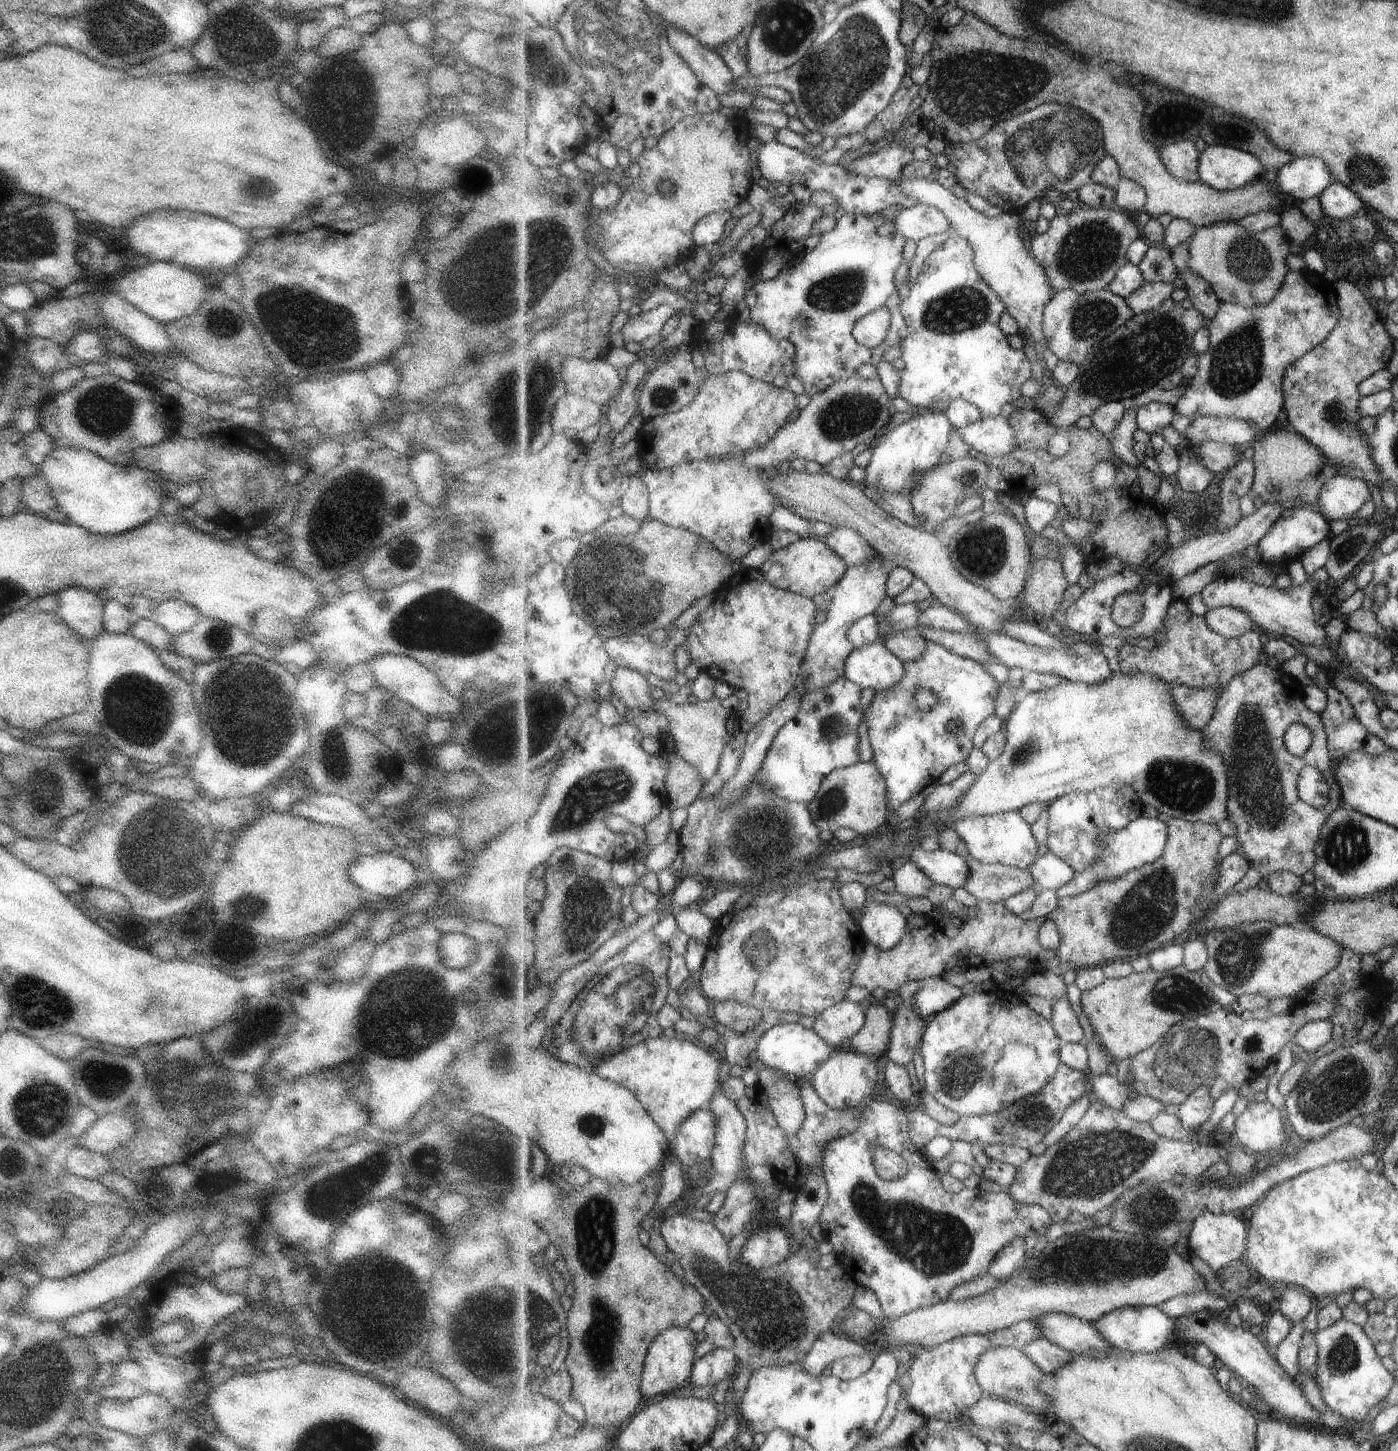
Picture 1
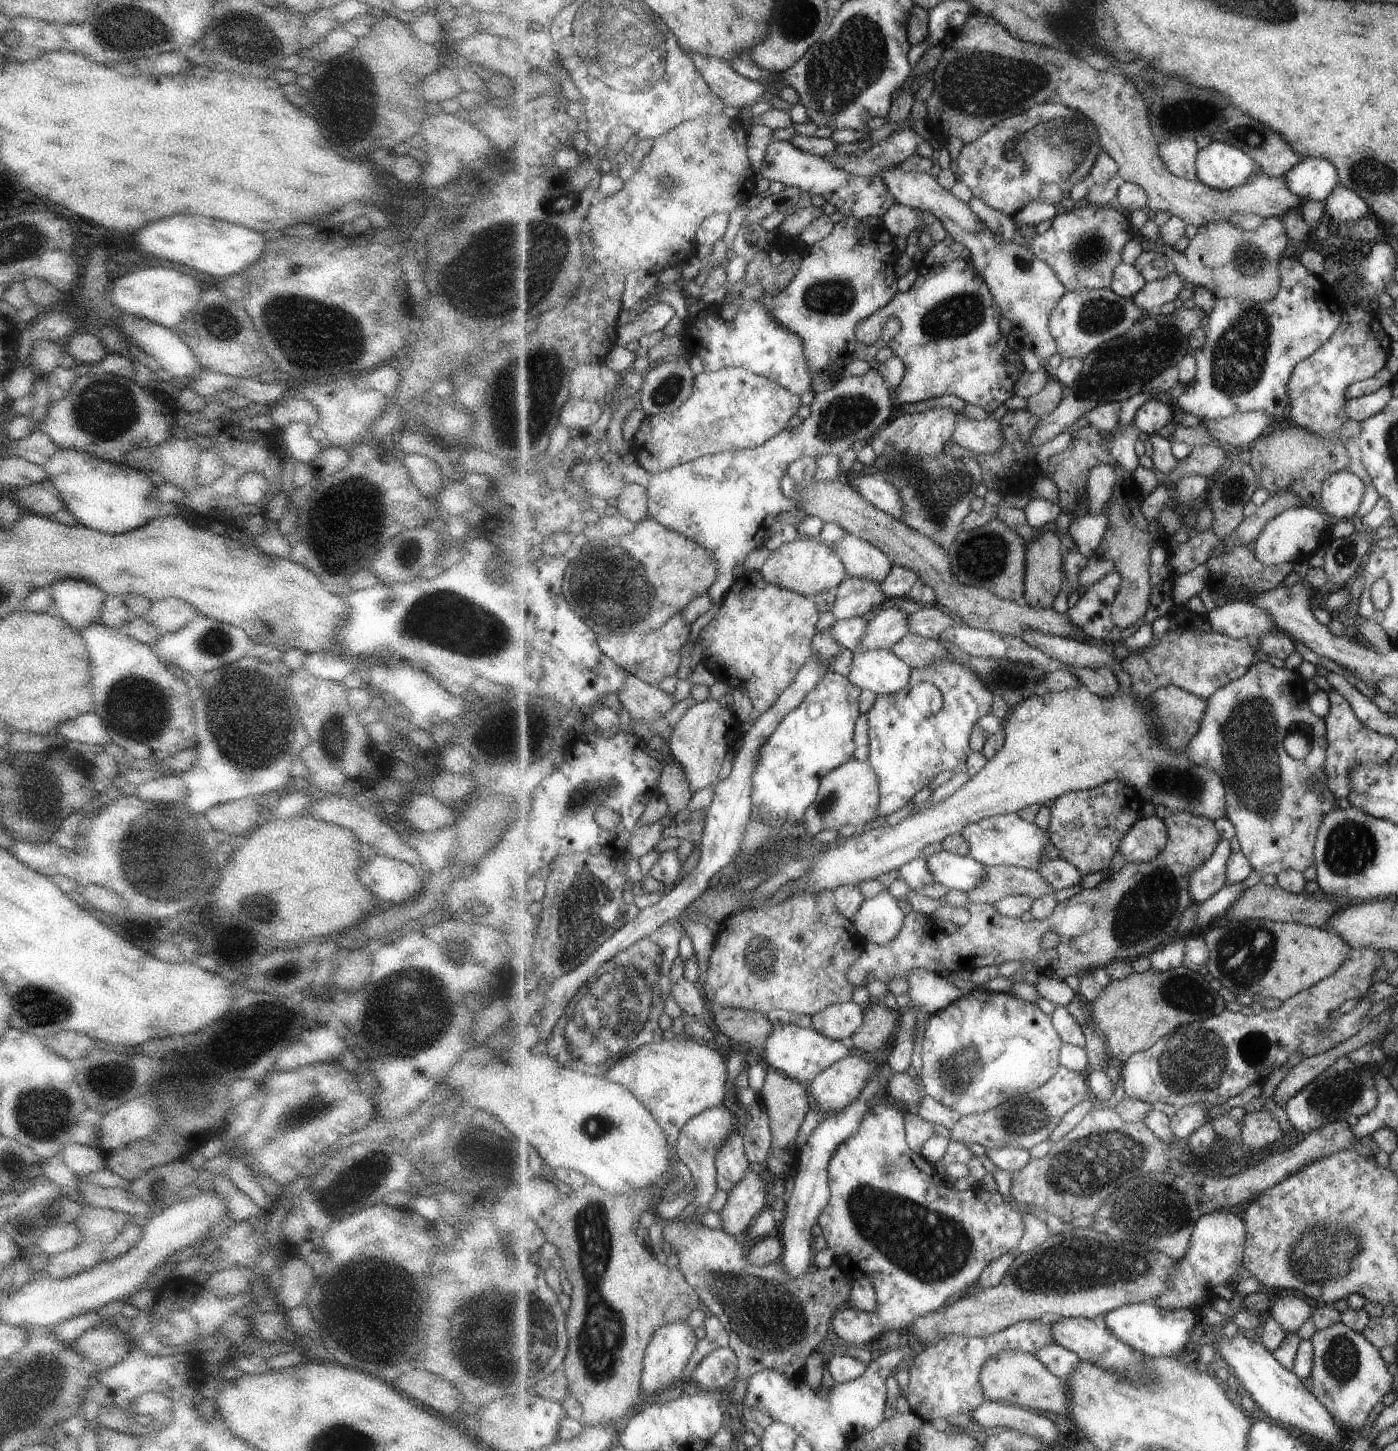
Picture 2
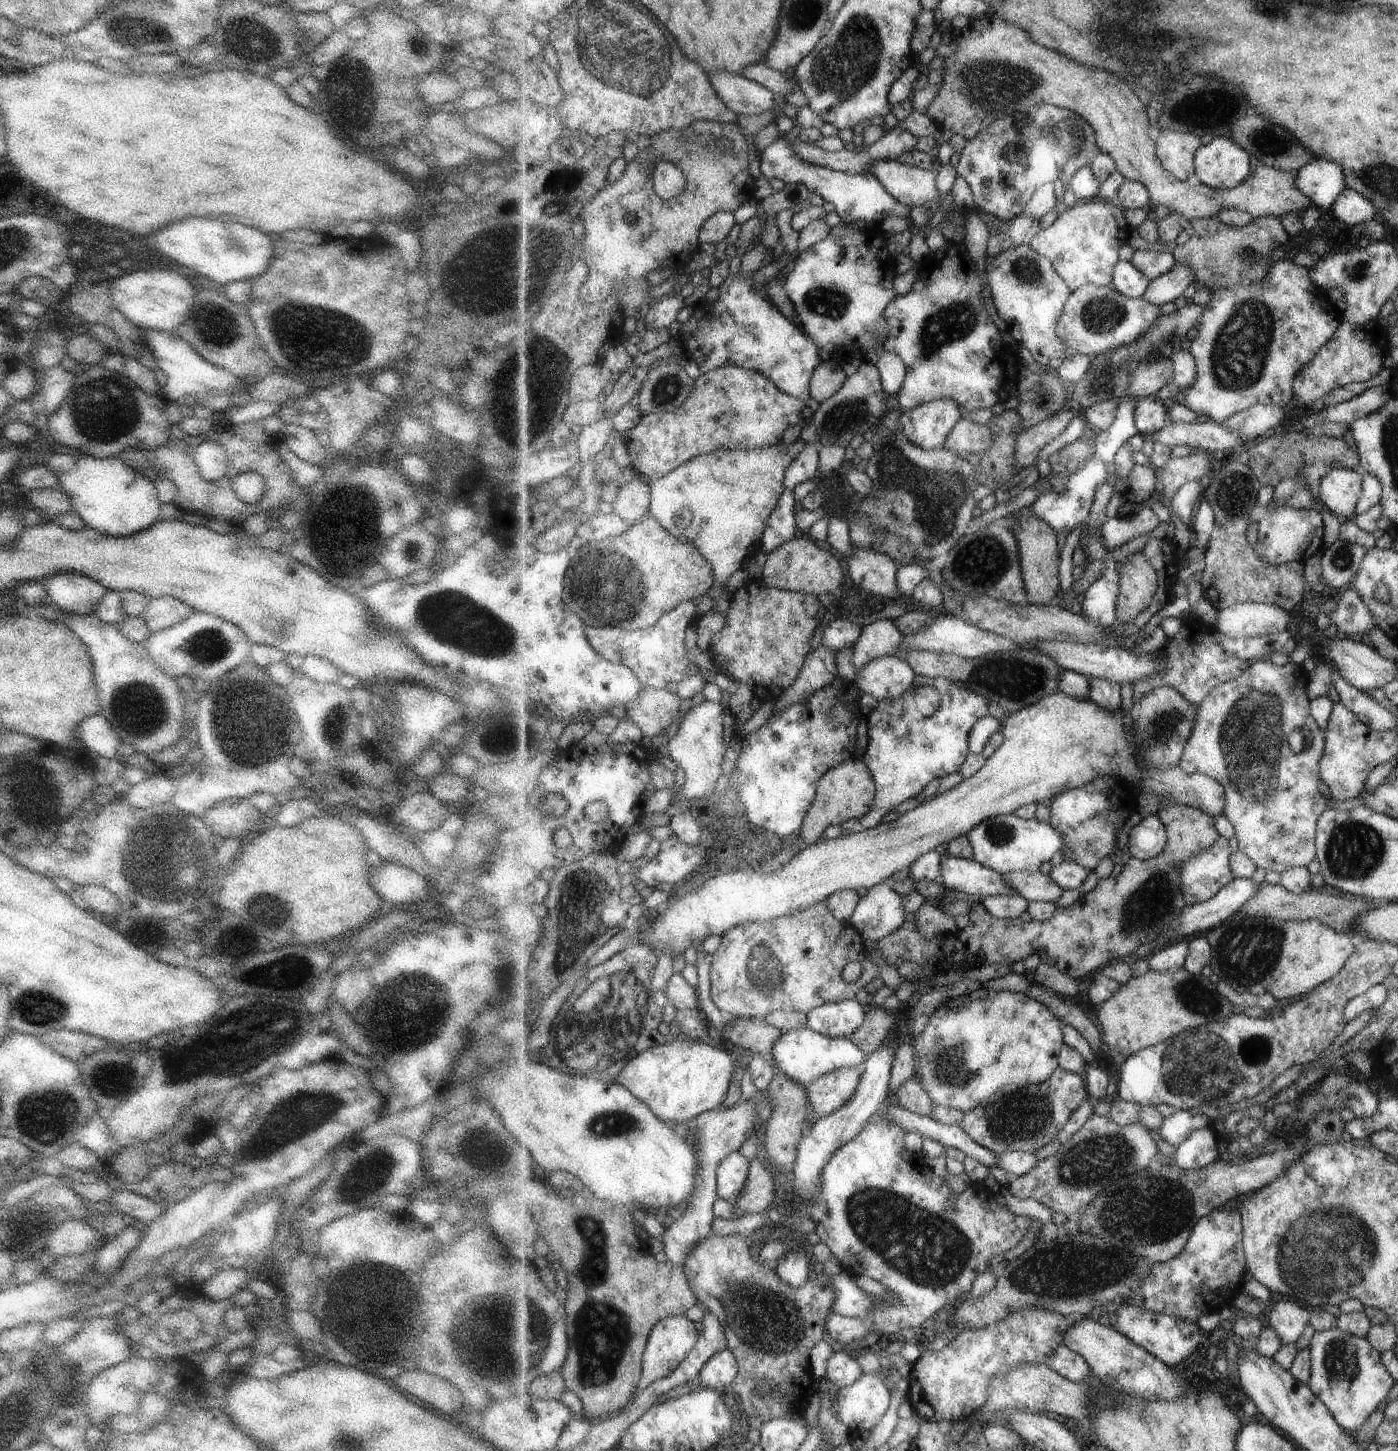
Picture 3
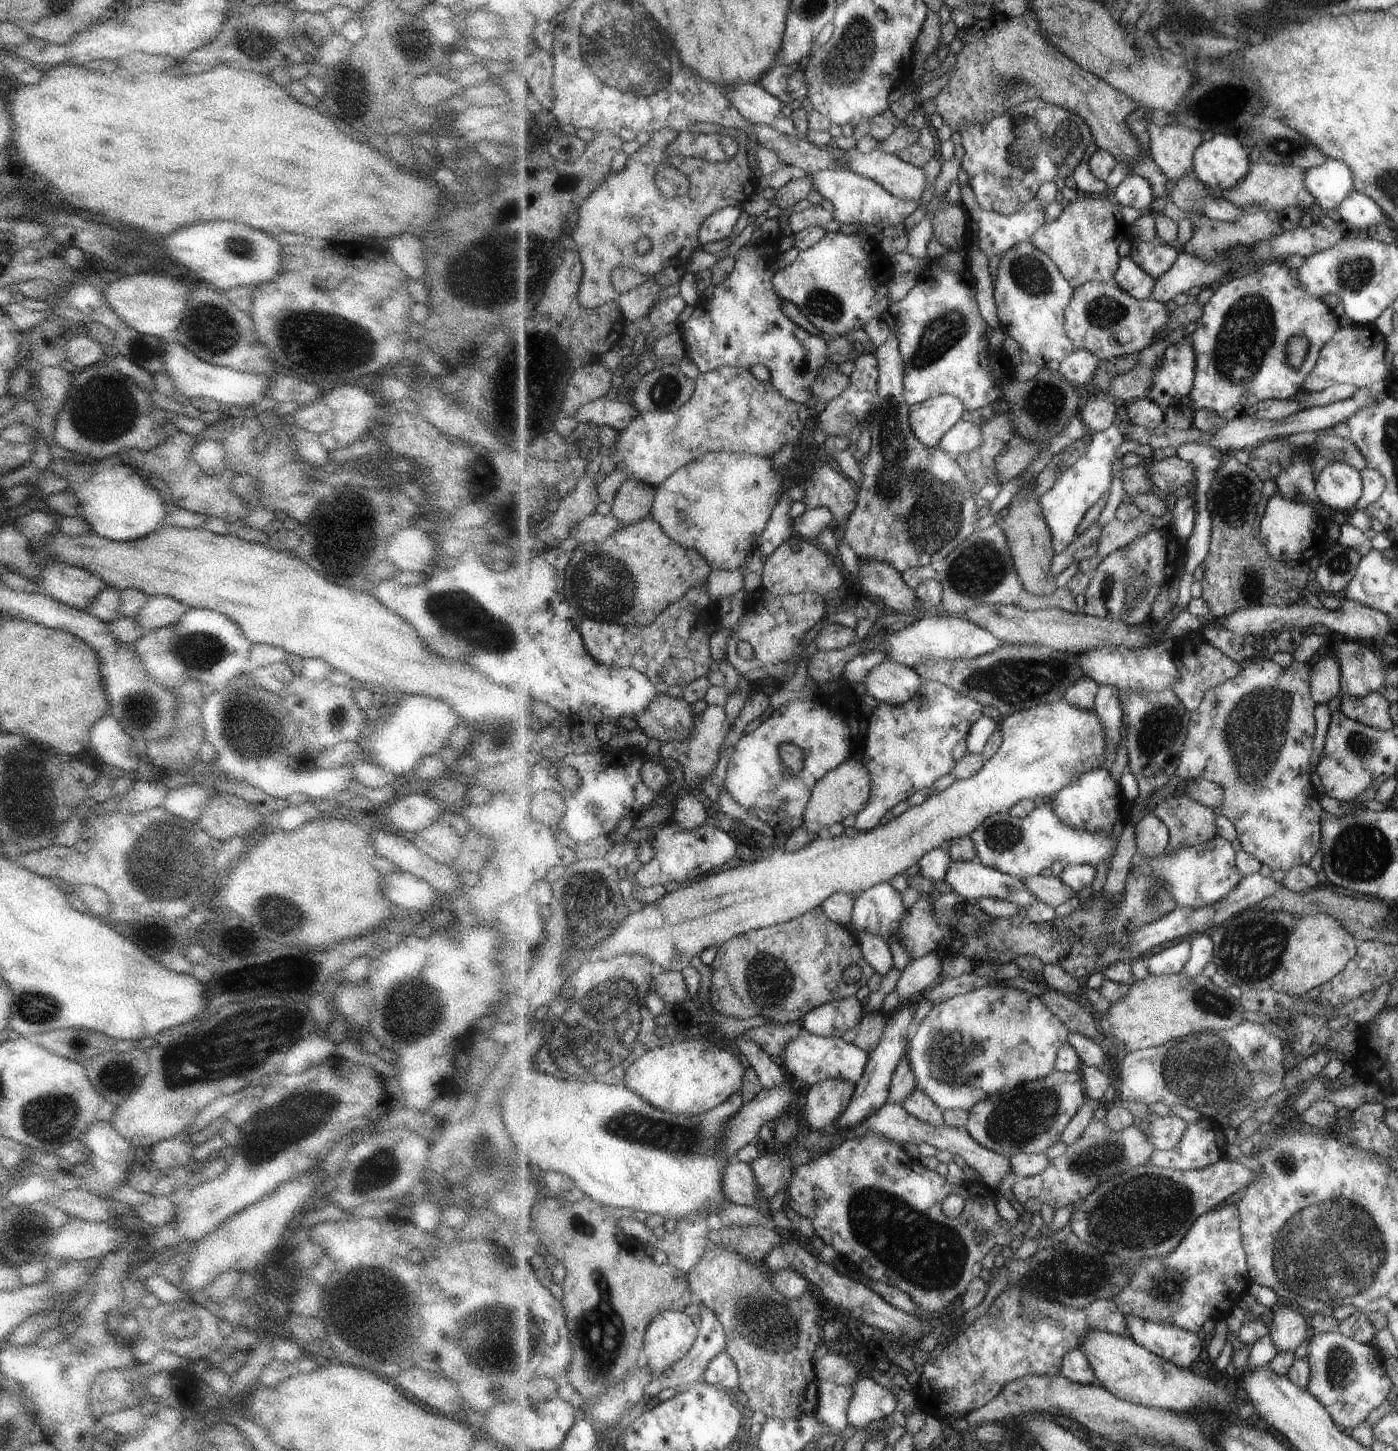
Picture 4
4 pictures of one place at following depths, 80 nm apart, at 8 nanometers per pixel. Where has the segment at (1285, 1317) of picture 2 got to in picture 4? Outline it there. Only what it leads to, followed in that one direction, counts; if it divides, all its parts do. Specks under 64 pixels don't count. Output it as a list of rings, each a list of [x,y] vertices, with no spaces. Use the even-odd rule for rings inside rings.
[[[1287,1306],[1270,1311],[1272,1323],[1270,1324],[1270,1336],[1277,1348],[1277,1352],[1294,1352],[1305,1340],[1311,1337],[1313,1332],[1307,1328],[1307,1318]]]

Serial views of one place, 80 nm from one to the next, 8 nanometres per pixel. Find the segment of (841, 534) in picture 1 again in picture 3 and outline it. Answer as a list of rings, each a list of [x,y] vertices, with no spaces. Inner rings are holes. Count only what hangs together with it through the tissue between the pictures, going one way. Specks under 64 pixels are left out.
[[[853,545],[847,560],[850,578],[869,595],[891,600],[901,596],[897,582],[900,566],[887,553]]]

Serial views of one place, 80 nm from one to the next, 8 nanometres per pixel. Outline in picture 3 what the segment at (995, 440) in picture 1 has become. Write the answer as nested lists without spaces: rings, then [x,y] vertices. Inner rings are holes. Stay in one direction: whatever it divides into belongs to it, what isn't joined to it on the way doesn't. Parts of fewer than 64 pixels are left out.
[[[966,416],[950,432],[944,447],[957,454],[982,453],[992,446],[993,441],[994,434],[989,425],[976,423]]]

